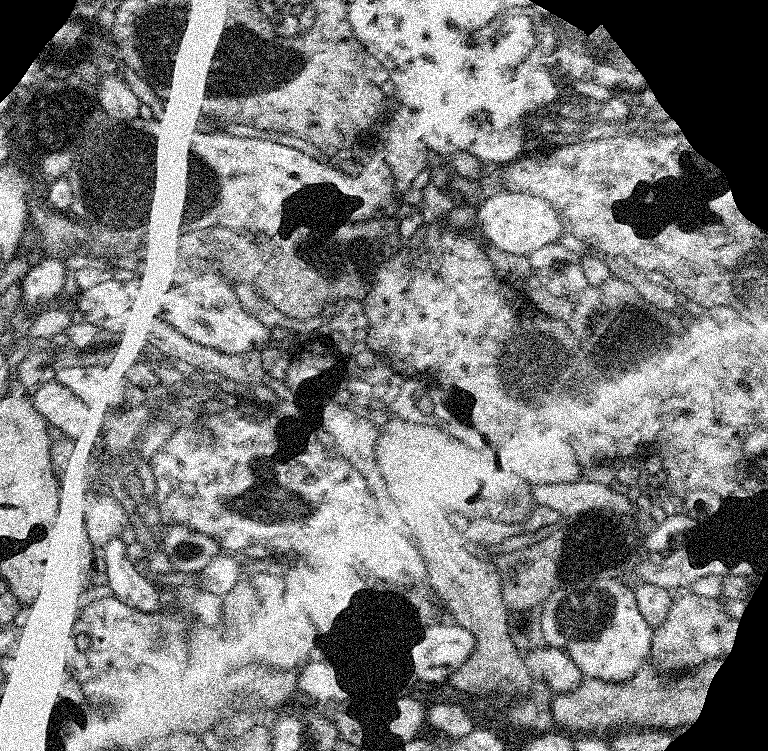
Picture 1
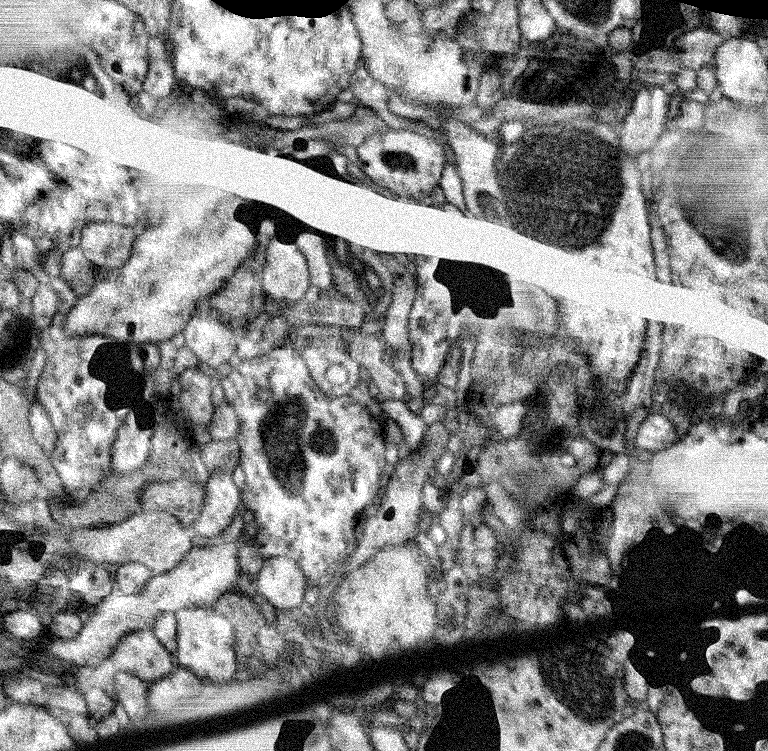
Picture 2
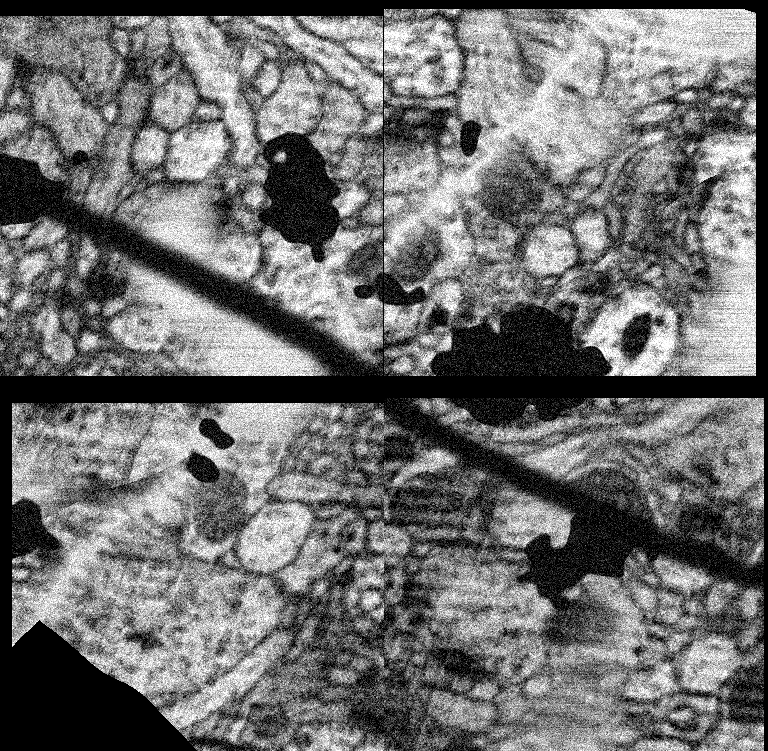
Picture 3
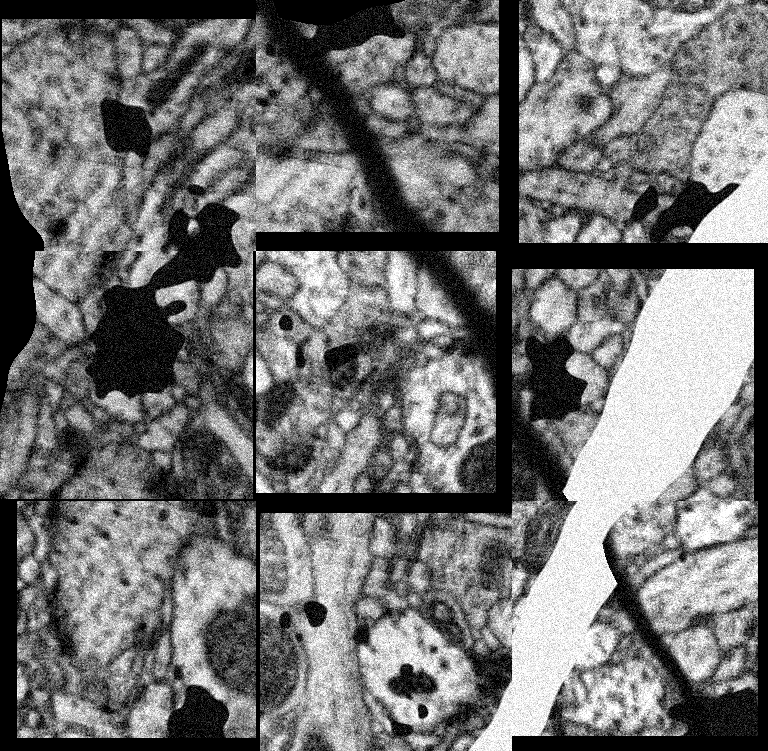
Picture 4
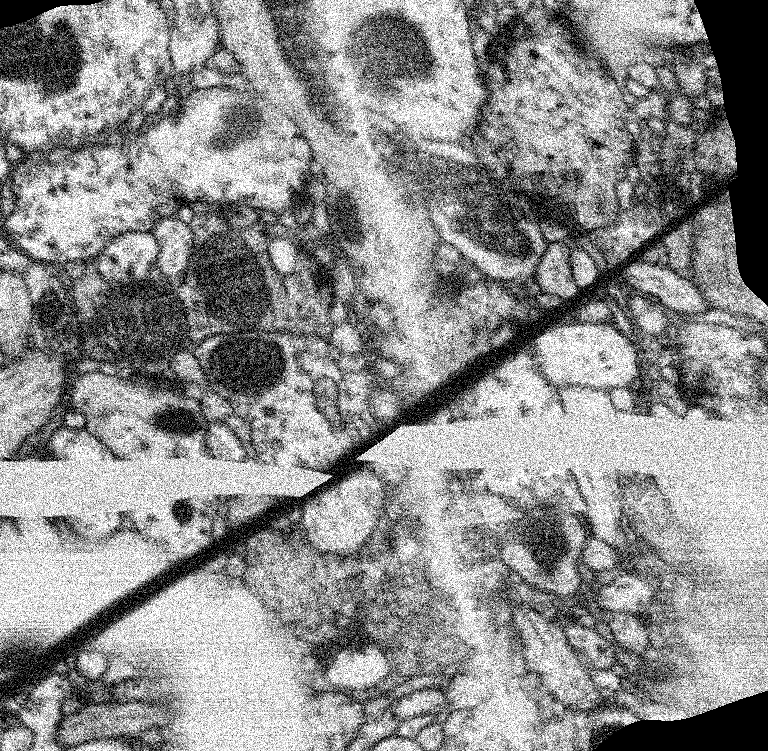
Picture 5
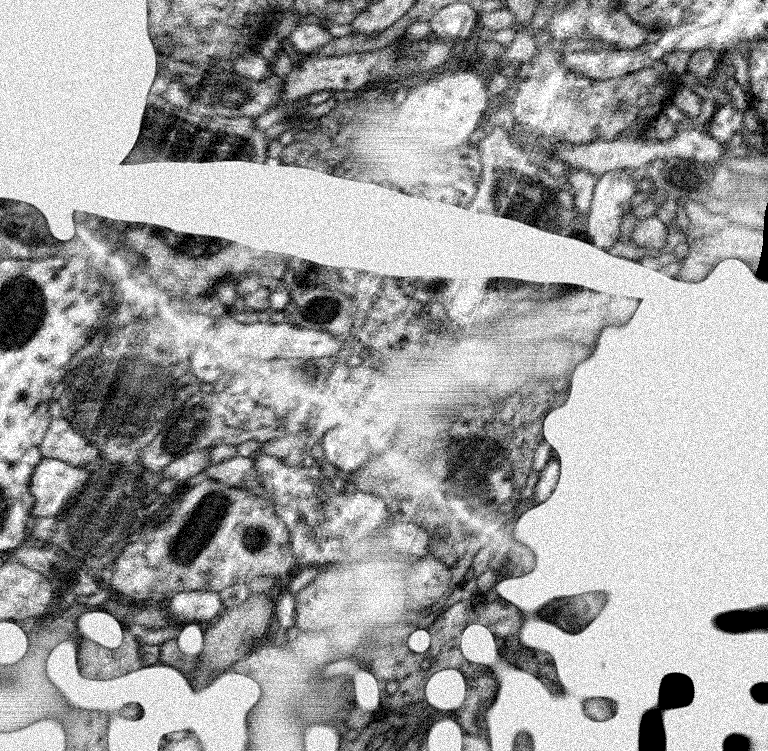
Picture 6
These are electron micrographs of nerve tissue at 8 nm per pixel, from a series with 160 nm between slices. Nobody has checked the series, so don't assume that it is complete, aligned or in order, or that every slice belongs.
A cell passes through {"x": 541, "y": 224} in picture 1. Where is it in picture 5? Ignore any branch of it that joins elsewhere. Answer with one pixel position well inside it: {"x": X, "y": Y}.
{"x": 593, "y": 355}

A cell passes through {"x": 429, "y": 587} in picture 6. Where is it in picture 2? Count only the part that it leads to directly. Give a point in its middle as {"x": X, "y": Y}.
{"x": 141, "y": 653}

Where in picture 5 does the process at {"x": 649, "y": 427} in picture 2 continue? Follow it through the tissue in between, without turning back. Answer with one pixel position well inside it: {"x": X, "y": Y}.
{"x": 552, "y": 276}

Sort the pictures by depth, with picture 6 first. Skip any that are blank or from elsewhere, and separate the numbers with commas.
6, 5, 4, 3, 2, 1

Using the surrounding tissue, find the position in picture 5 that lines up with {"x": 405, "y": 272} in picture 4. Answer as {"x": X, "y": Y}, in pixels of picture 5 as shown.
{"x": 399, "y": 492}

